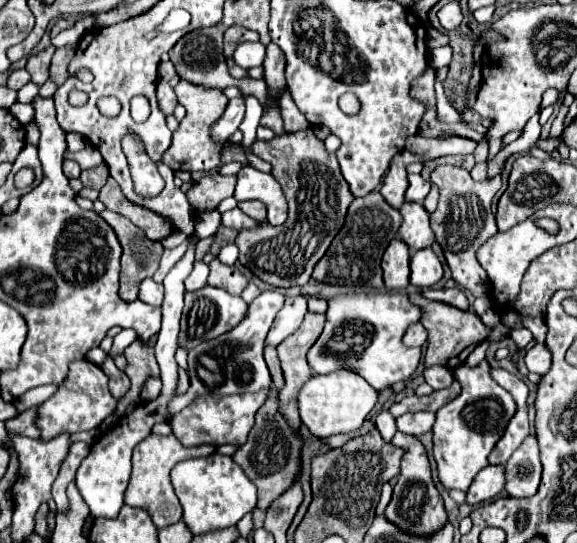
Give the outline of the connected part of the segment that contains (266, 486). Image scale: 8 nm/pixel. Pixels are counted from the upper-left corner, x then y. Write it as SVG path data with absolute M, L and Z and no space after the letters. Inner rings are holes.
M271 389L269 399L265 405L257 411L255 425L249 433L249 439L245 445L239 447L239 451L233 455L233 461L239 463L245 471L245 475L257 485L259 489L259 509L267 509L273 499L277 499L281 493L285 493L295 477L299 475L299 465L301 465L301 449L303 449L303 439L293 435L289 429L287 421L277 413L277 389Z

